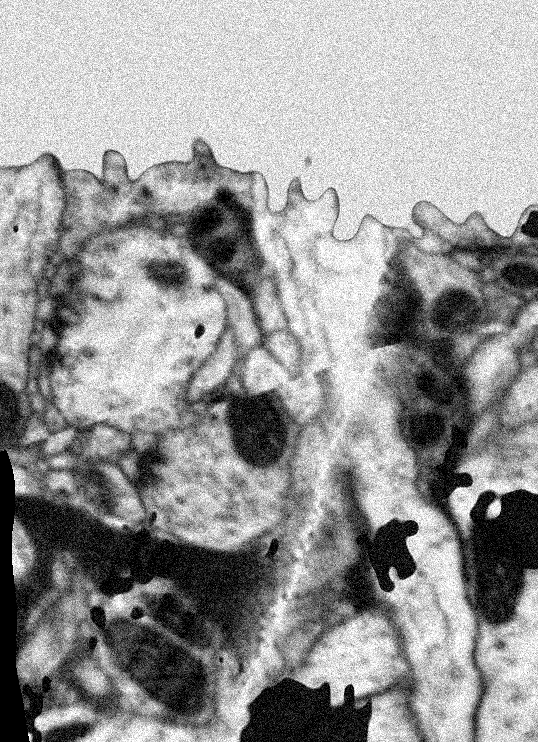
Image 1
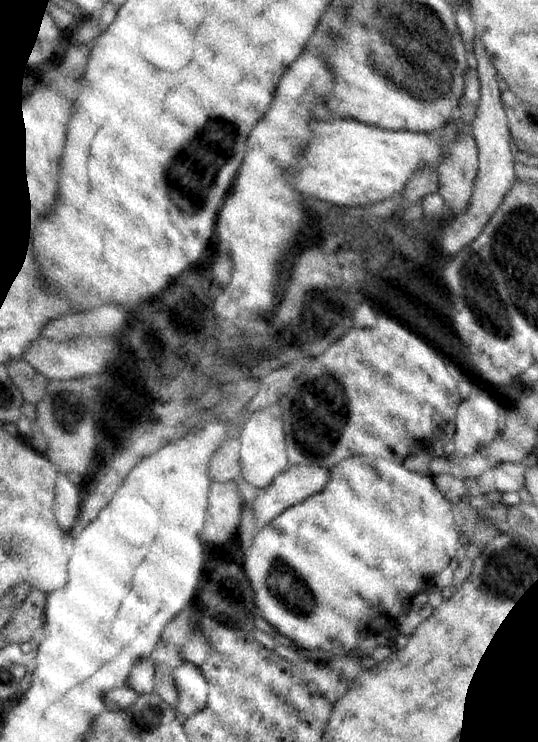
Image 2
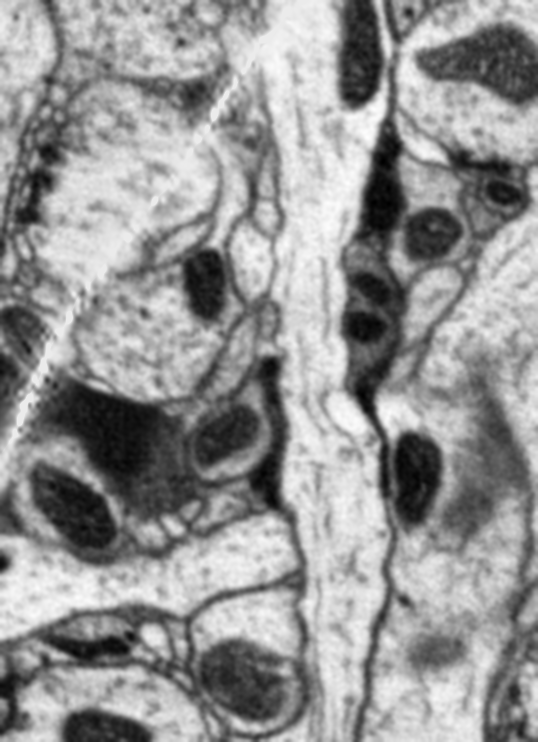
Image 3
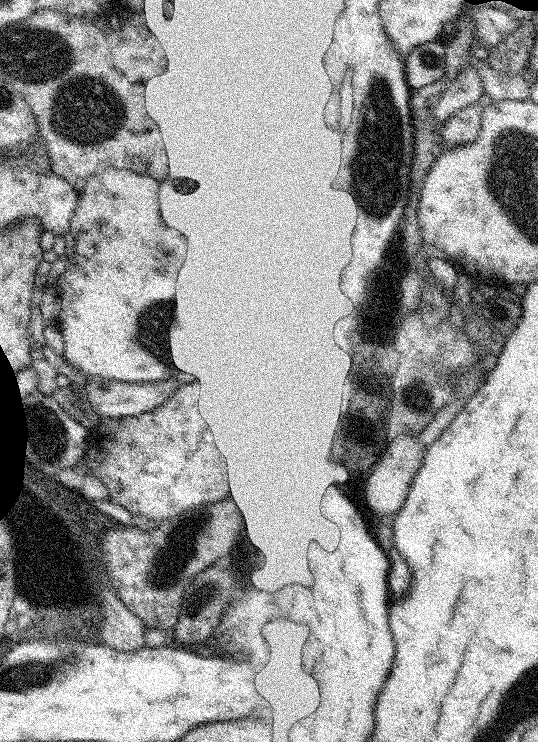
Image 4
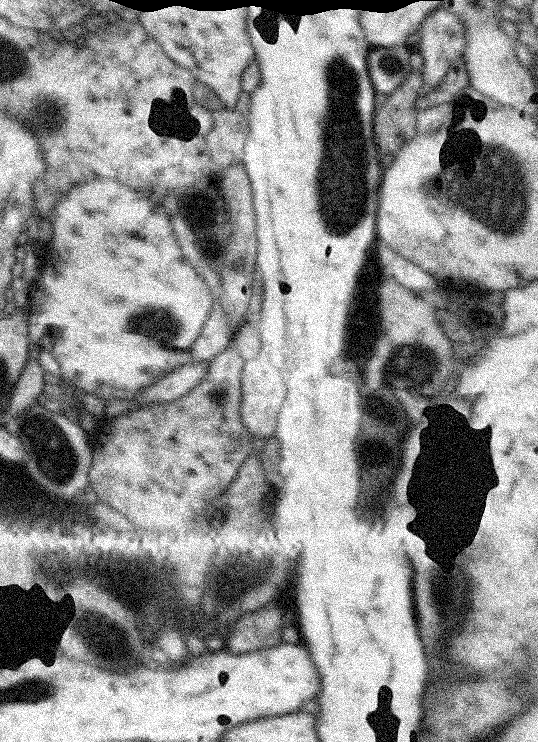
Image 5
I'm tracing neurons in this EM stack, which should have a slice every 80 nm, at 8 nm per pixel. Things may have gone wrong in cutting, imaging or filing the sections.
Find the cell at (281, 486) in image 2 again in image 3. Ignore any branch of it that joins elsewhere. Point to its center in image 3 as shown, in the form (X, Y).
(180, 242)

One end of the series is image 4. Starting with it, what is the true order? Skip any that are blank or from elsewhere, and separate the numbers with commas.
4, 5, 3, 1, 2

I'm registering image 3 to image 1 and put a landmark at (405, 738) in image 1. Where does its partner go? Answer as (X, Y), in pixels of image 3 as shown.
(297, 635)

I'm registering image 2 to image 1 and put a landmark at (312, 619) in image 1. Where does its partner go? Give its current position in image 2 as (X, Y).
(380, 220)

